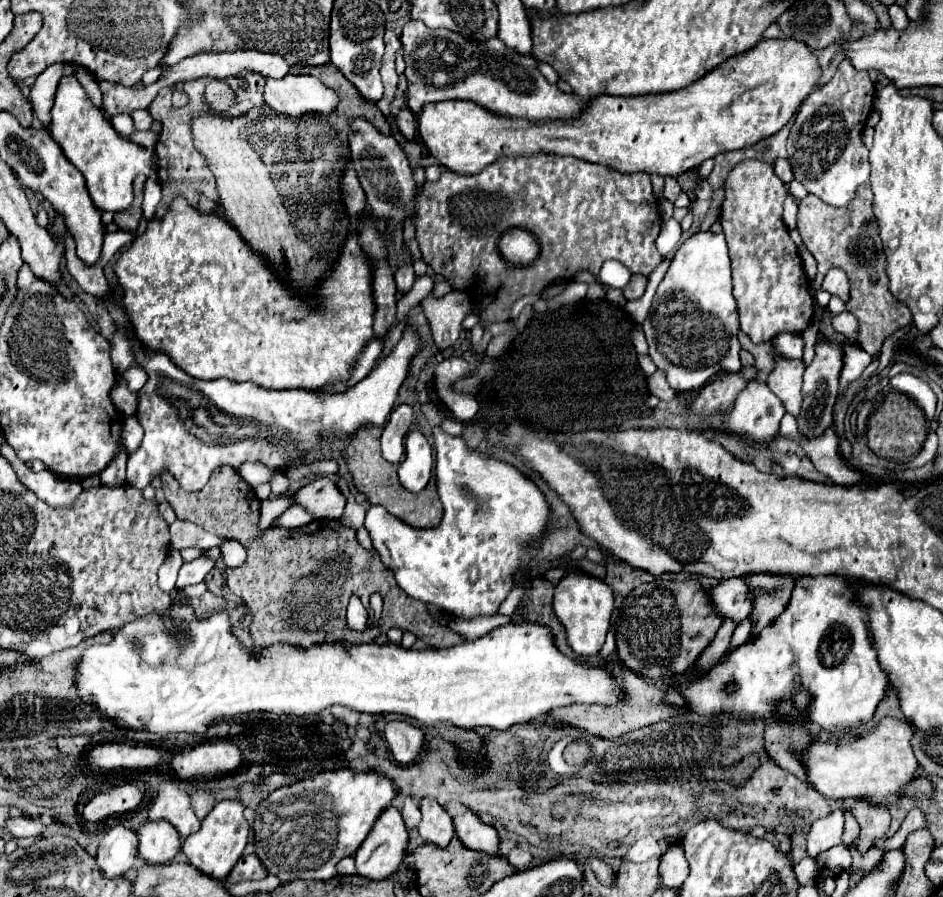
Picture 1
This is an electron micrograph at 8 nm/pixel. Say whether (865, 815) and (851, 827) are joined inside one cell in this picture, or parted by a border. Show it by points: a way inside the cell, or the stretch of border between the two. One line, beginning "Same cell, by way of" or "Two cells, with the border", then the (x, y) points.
Two cells, with the border (849, 809), (852, 811), (852, 814), (854, 815), (856, 822), (858, 822), (859, 824), (859, 836), (856, 839), (853, 839), (852, 841)

